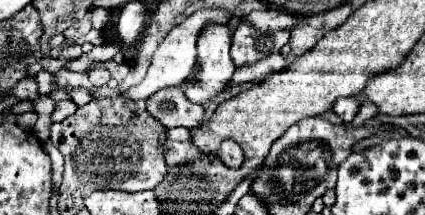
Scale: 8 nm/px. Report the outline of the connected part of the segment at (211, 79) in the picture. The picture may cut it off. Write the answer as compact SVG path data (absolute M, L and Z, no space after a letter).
M207 24L197 40L197 54L201 60L201 70L197 74L197 82L181 82L181 90L189 100L199 104L221 94L229 78L235 72L235 64L229 56L231 46L231 28L229 24Z

